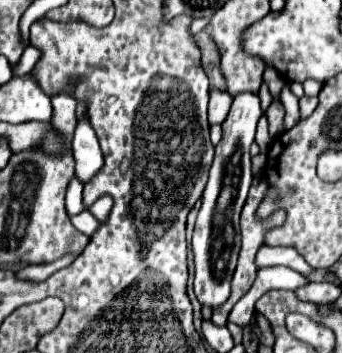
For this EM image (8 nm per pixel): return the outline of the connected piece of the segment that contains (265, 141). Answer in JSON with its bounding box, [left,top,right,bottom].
[255,116,271,154]

